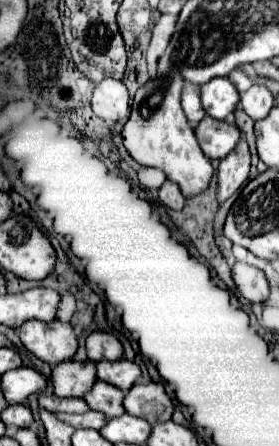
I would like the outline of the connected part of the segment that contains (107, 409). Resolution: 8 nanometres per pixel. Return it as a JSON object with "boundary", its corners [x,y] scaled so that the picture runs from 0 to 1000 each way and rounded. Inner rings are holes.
{"boundary":[[[348,852],[341,870],[326,870],[326,879],[305,888],[319,915],[369,924],[384,937],[419,937],[448,928],[441,892],[448,879],[427,879],[427,870],[398,870],[398,861],[369,861],[362,852]]]}

